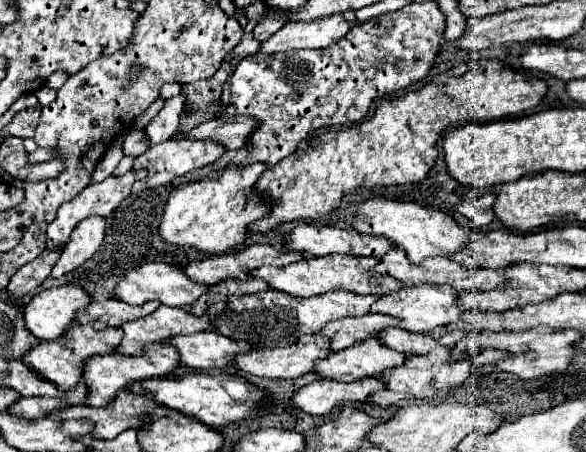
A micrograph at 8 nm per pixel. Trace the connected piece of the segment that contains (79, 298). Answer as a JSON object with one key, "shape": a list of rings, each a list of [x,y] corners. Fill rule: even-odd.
{"shape":[[[58,286],[38,292],[24,308],[24,328],[38,340],[64,336],[78,310],[90,304],[90,296],[80,286]]]}

